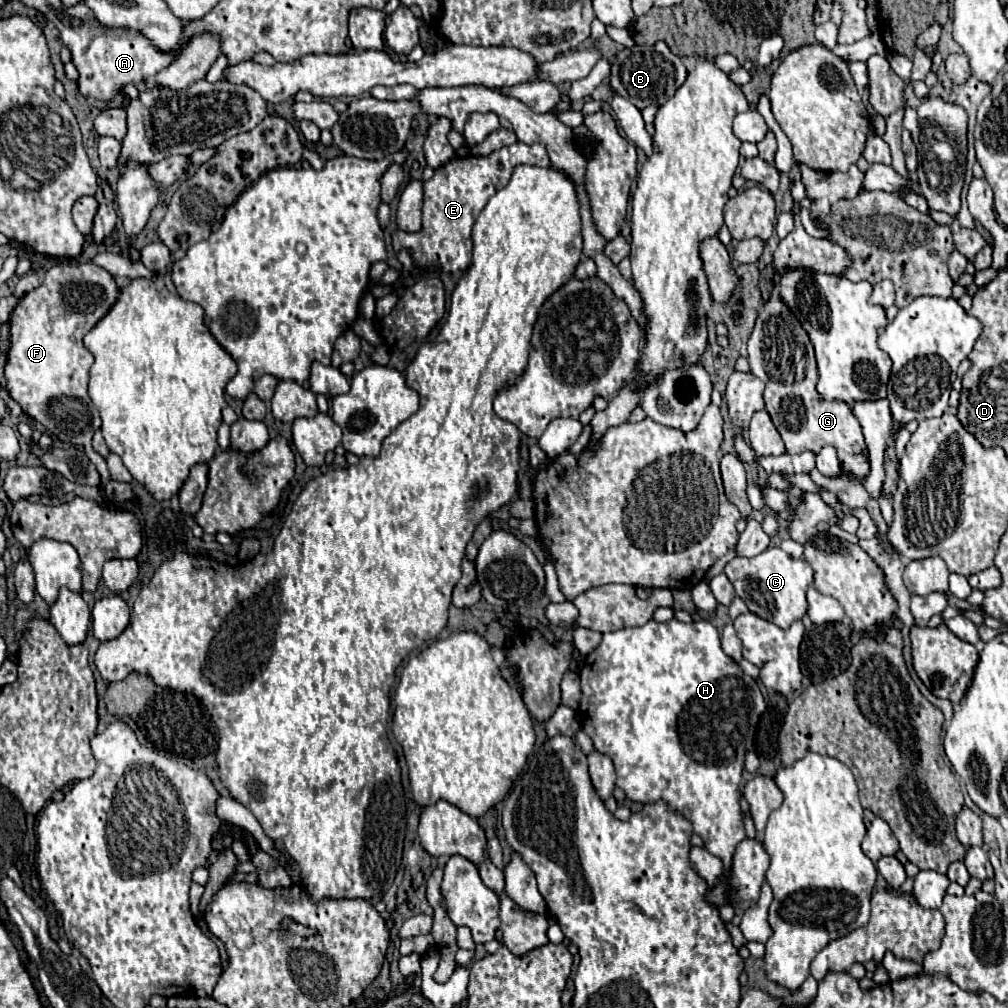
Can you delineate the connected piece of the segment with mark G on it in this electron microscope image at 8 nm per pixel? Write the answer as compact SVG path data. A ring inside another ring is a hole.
M772 294L766 304L758 310L758 320L754 332L748 340L748 362L750 370L756 378L766 384L764 402L766 410L780 432L788 454L814 452L818 454L826 444L836 444L838 460L852 474L866 478L870 472L868 458L864 456L866 444L856 416L850 406L842 400L824 400L816 392L816 358L814 348L808 340L806 330L800 322L790 314L786 304Z

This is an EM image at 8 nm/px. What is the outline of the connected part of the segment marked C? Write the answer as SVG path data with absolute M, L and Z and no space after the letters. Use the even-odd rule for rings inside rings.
M778 546L764 550L754 558L736 556L724 566L724 574L750 612L772 620L780 628L788 628L794 620L806 614L806 588L812 584L812 568L806 560L796 560Z

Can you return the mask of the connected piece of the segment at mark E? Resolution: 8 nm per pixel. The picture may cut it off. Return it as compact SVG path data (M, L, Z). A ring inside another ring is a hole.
M522 142L494 150L488 156L454 156L450 162L440 166L434 172L434 178L424 182L424 208L422 208L422 230L420 234L394 232L392 244L394 250L410 250L418 266L438 268L442 272L464 272L472 262L472 226L478 214L484 210L490 196L504 188L516 166L530 164L552 168L552 162L546 154L546 146L528 146ZM462 244L462 250L460 250Z

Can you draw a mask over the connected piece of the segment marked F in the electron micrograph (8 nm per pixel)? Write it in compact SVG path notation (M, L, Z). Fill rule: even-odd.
M62 262L46 272L44 282L28 292L12 312L10 318L10 350L6 360L6 380L10 396L22 406L24 414L46 426L64 444L78 444L88 448L92 434L100 428L100 414L88 396L88 370L94 364L94 356L84 348L82 338L92 326L110 310L118 298L118 286L114 278L92 262L70 264Z

